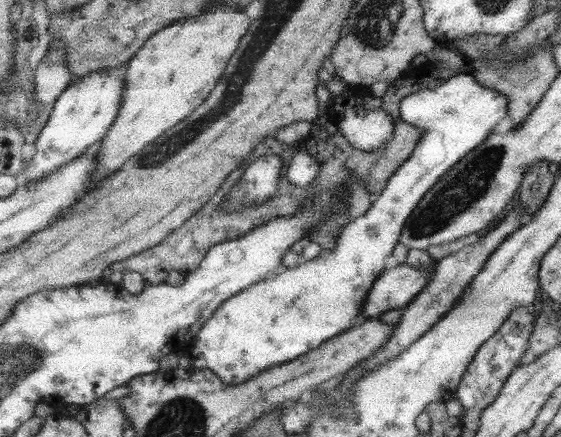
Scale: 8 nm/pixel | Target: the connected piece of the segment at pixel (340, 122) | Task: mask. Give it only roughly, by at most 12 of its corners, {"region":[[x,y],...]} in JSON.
{"region":[[366,87],[331,98],[328,116],[356,148],[393,135],[384,110],[364,110]]}

